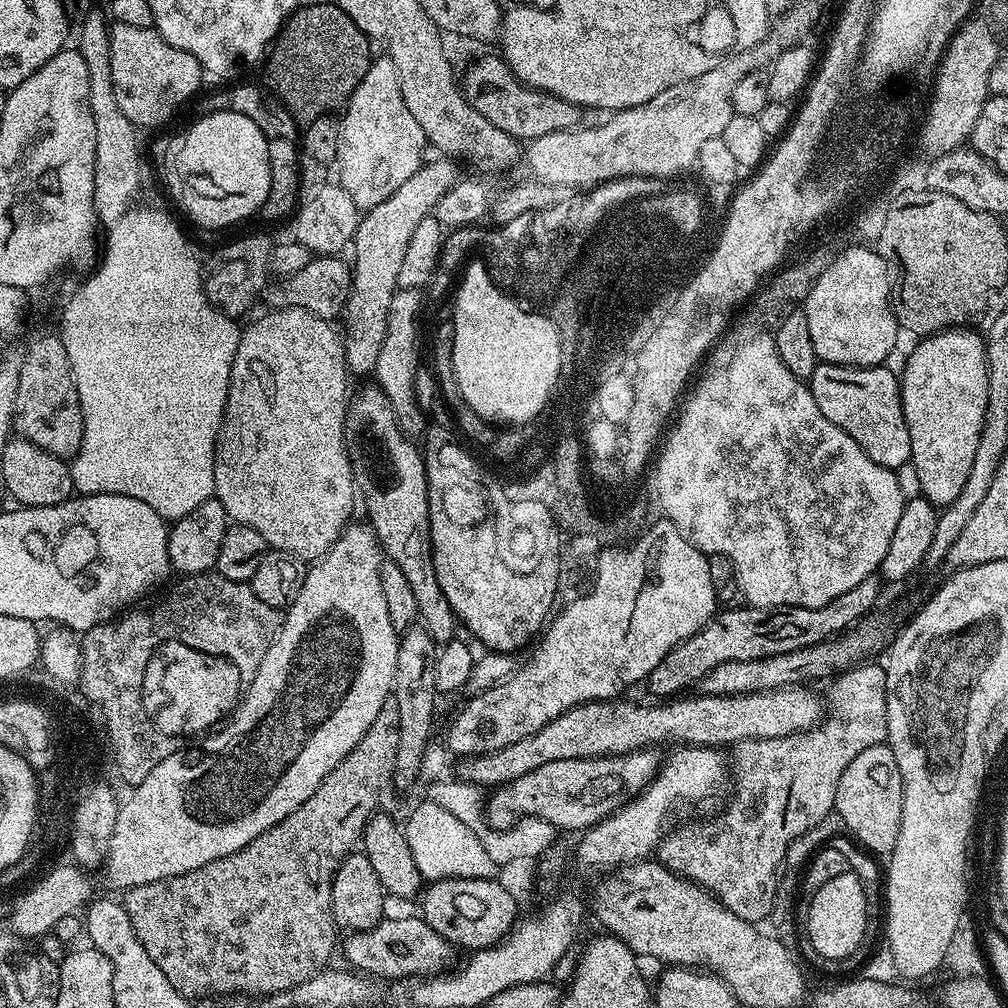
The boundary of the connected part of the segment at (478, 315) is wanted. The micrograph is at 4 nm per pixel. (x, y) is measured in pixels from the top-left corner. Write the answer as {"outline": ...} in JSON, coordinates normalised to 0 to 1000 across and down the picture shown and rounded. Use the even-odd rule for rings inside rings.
{"outline":[[[465,261],[455,275],[450,290],[452,303],[446,313],[453,329],[450,346],[456,382],[464,397],[481,413],[497,418],[521,417],[540,402],[552,372],[552,330],[540,317],[513,309],[511,297],[500,291],[488,279],[487,272],[472,261]]]}

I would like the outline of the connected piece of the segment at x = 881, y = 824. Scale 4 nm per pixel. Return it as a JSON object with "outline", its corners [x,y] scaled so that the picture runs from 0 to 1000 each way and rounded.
{"outline":[[[879,736],[868,738],[855,744],[855,748],[835,764],[827,804],[835,810],[844,832],[850,838],[865,847],[884,847],[891,835],[895,815],[896,787],[895,768],[891,764],[891,756],[887,756],[887,744]]]}

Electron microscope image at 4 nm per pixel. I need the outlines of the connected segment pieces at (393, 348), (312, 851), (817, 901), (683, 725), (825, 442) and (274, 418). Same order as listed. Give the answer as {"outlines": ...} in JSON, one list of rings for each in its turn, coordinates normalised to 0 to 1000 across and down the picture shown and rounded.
{"outlines":[[[[395,288],[387,300],[387,312],[383,319],[383,335],[379,339],[379,351],[375,351],[371,375],[383,391],[387,403],[397,417],[397,426],[410,433],[420,423],[409,397],[409,373],[413,364],[413,329],[410,328],[410,311],[418,291],[413,288]]],[[[387,692],[379,700],[375,712],[371,712],[364,728],[353,737],[351,744],[347,744],[345,751],[339,756],[335,756],[335,760],[331,764],[327,764],[327,768],[323,768],[317,782],[312,784],[312,788],[308,788],[308,792],[304,792],[304,796],[300,800],[296,800],[296,804],[292,804],[292,808],[280,812],[280,815],[268,819],[268,823],[256,827],[256,831],[252,831],[252,835],[248,835],[240,843],[236,843],[224,851],[204,855],[204,859],[200,859],[196,863],[188,863],[185,867],[177,867],[157,875],[133,879],[122,886],[121,896],[125,907],[129,907],[129,915],[137,935],[141,935],[145,946],[149,946],[149,950],[153,950],[153,958],[157,958],[157,962],[161,962],[161,966],[165,966],[165,971],[169,973],[169,978],[173,978],[173,982],[177,982],[181,987],[188,990],[195,990],[194,988],[230,988],[233,984],[243,984],[246,988],[265,990],[271,988],[273,984],[288,982],[326,959],[325,951],[328,950],[329,943],[332,940],[334,943],[335,940],[335,929],[333,933],[335,918],[329,902],[329,872],[338,855],[344,849],[350,848],[352,841],[349,840],[352,837],[354,840],[358,836],[361,820],[370,807],[374,805],[375,799],[373,797],[376,796],[377,789],[384,782],[387,782],[391,768],[391,752],[394,749],[395,696],[393,693]]],[[[841,865],[816,876],[811,885],[804,889],[802,897],[800,918],[802,918],[801,936],[804,939],[815,950],[829,953],[847,946],[847,942],[851,942],[851,938],[857,933],[861,910],[859,883],[855,883],[852,871],[846,865]]],[[[783,681],[765,683],[763,687],[745,687],[739,690],[700,690],[683,688],[678,692],[669,692],[664,696],[647,696],[651,698],[626,698],[623,692],[610,694],[586,694],[583,698],[575,698],[562,708],[550,712],[534,728],[526,728],[526,732],[518,732],[518,736],[510,736],[493,746],[483,746],[477,750],[466,750],[455,755],[455,773],[463,778],[474,778],[481,784],[491,784],[498,778],[505,778],[518,768],[526,768],[526,764],[534,764],[534,760],[542,760],[542,756],[558,756],[562,752],[589,752],[590,750],[620,750],[623,746],[633,746],[637,742],[656,740],[664,734],[667,740],[729,740],[735,734],[763,734],[789,730],[792,726],[802,726],[811,721],[819,709],[819,698],[805,687],[802,681]]],[[[758,327],[748,329],[750,330],[747,333],[742,333],[731,341],[715,340],[707,345],[693,370],[694,378],[693,373],[689,378],[690,386],[688,381],[682,390],[650,457],[652,460],[649,475],[654,485],[656,506],[677,530],[677,534],[681,534],[681,538],[685,538],[692,547],[702,552],[719,552],[724,554],[724,558],[728,558],[734,590],[745,602],[814,603],[827,597],[831,589],[847,585],[847,581],[851,581],[855,573],[866,570],[872,564],[875,554],[879,554],[879,546],[883,546],[883,533],[891,523],[891,514],[895,514],[898,495],[891,482],[888,467],[879,462],[871,462],[871,458],[867,458],[867,454],[863,454],[859,446],[855,446],[855,442],[851,442],[851,438],[847,438],[847,435],[839,431],[839,427],[827,423],[827,419],[823,419],[823,415],[819,415],[819,411],[812,407],[812,399],[808,399],[805,384],[788,371],[784,371],[784,367],[780,367],[780,359],[772,355],[769,332]]],[[[275,306],[266,308],[247,325],[243,324],[238,331],[236,347],[232,351],[232,363],[228,367],[228,387],[222,408],[222,418],[218,421],[218,431],[214,436],[212,456],[212,492],[220,498],[227,517],[231,520],[248,522],[264,534],[267,545],[292,550],[297,556],[313,558],[323,551],[333,541],[342,524],[350,515],[349,503],[355,500],[353,473],[349,471],[349,454],[345,451],[345,440],[341,437],[341,418],[345,412],[345,377],[347,370],[345,360],[341,358],[341,338],[338,330],[329,326],[330,322],[304,306]]]]}

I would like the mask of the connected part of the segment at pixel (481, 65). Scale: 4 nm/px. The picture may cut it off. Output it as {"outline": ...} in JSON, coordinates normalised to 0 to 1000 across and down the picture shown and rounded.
{"outline":[[[495,55],[484,56],[466,64],[464,72],[458,75],[458,90],[482,121],[506,133],[513,141],[527,141],[538,137],[538,133],[566,131],[576,122],[577,108],[573,104],[519,83]]]}

